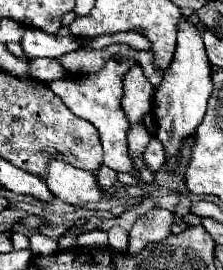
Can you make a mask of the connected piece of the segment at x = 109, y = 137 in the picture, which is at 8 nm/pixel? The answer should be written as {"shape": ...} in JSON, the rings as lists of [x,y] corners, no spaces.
{"shape":[[[110,59],[98,73],[92,75],[76,75],[66,81],[50,81],[50,89],[66,103],[74,115],[90,121],[98,133],[104,147],[104,163],[114,171],[132,173],[132,161],[128,157],[128,145],[126,145],[126,133],[130,129],[130,123],[122,111],[120,97],[122,97],[122,75],[134,65],[136,61],[116,61]]]}

